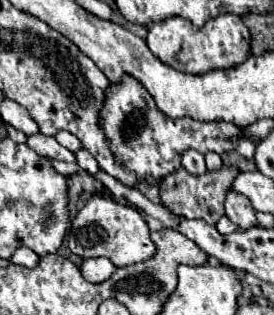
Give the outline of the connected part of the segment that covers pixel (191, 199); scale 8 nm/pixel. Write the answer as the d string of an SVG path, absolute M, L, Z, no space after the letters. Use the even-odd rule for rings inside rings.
M223 166L217 172L205 172L201 176L193 176L185 168L179 168L173 174L169 174L169 178L165 178L161 182L161 204L167 210L171 210L173 214L179 214L179 216L185 216L185 218L205 220L207 224L213 226L225 214L225 196L237 172L239 170L235 170L231 166Z

